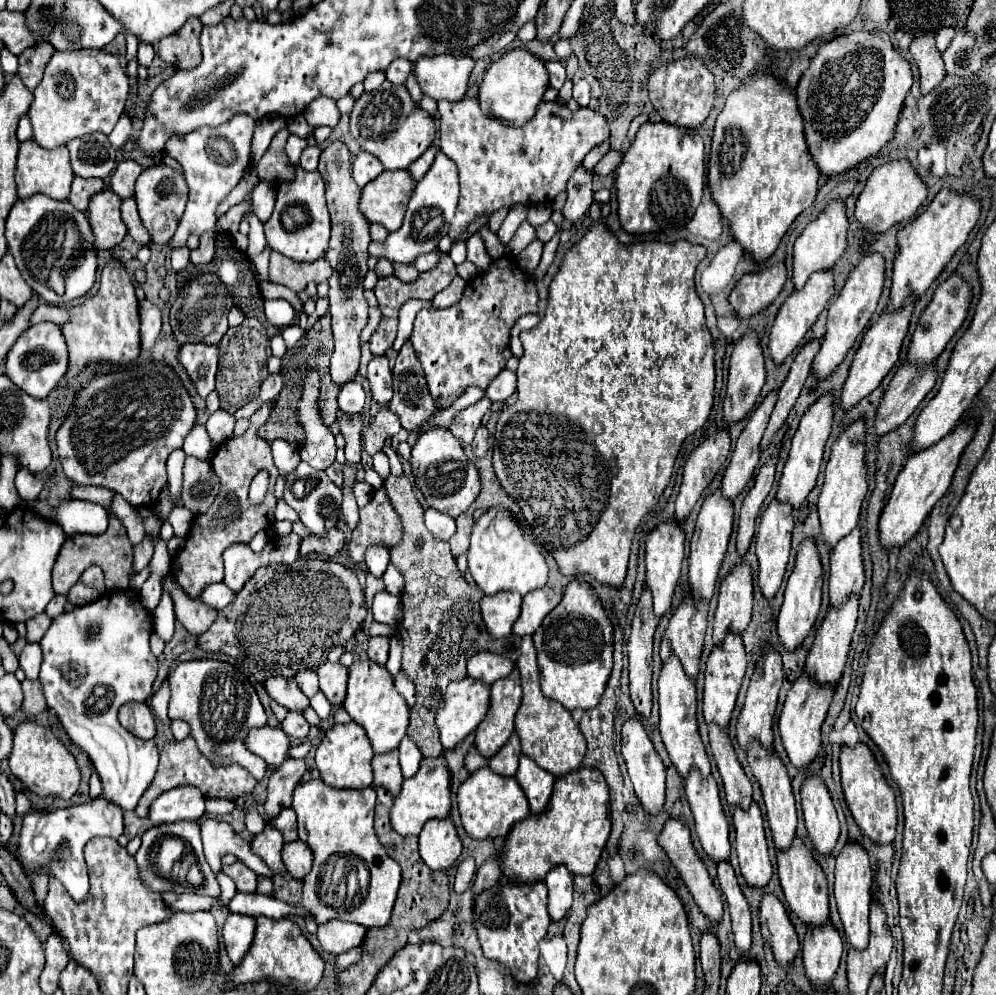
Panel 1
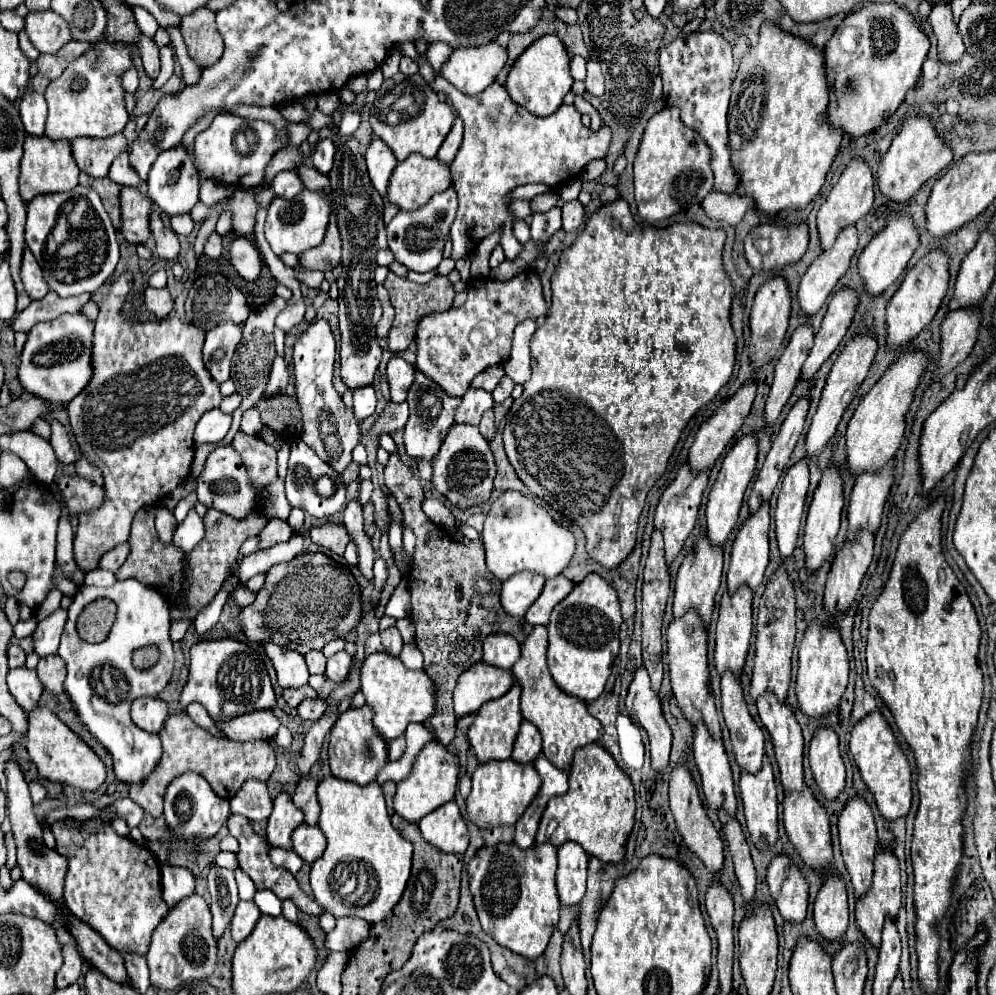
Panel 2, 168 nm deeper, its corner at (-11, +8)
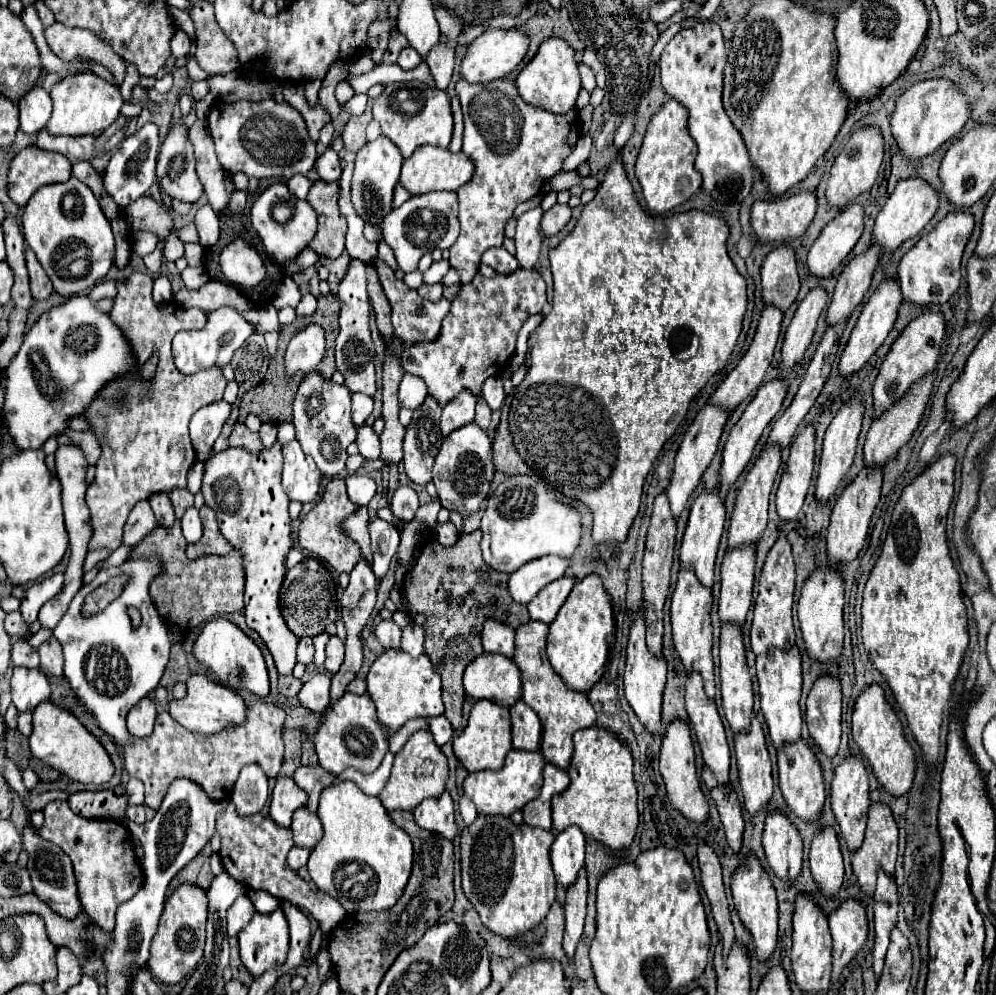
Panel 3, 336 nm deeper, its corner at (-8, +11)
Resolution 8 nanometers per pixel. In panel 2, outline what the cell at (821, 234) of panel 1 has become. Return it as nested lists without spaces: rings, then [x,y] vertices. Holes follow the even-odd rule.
[[[852,158],[850,164],[840,174],[840,180],[834,184],[832,192],[828,194],[828,198],[820,206],[820,212],[818,212],[818,232],[820,232],[820,240],[822,240],[822,250],[826,250],[834,244],[838,232],[844,226],[854,224],[862,216],[866,216],[868,210],[872,208],[872,202],[874,202],[874,176],[872,176],[872,170],[866,164],[866,160]]]

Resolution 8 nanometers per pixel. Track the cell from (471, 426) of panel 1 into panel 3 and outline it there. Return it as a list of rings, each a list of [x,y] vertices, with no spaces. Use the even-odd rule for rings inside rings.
[[[463,389],[457,397],[453,397],[445,407],[441,415],[441,433],[449,435],[451,431],[471,423],[475,419],[475,405],[477,405],[477,395],[471,393],[469,389]]]

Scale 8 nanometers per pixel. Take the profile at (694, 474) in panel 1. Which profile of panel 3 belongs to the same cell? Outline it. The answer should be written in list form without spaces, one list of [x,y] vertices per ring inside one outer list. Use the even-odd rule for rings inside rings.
[[[765,307],[763,309],[759,325],[757,325],[755,339],[753,339],[749,351],[739,361],[739,365],[725,377],[725,381],[717,387],[717,391],[711,395],[711,399],[709,399],[711,405],[719,405],[719,409],[725,409],[725,411],[733,413],[739,407],[739,403],[743,403],[761,385],[761,381],[765,377],[765,371],[767,371],[767,367],[771,365],[771,359],[773,359],[773,351],[775,351],[775,345],[777,345],[781,321],[783,321],[783,313],[779,309],[775,309],[775,307]]]

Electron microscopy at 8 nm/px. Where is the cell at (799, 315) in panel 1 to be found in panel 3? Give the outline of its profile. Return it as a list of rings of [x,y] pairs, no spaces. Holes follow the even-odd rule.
[[[849,205],[825,225],[817,241],[807,253],[807,267],[811,277],[825,279],[847,257],[863,233],[863,207]]]

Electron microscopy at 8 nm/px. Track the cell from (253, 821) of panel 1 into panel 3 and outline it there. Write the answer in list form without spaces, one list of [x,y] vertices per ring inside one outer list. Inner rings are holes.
[[[259,765],[243,767],[231,793],[235,809],[241,815],[255,815],[265,807],[267,799],[269,799],[269,789],[265,773],[259,769]]]

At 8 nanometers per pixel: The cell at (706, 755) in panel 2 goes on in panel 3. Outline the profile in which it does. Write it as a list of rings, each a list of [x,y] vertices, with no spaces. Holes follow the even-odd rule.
[[[699,673],[687,677],[687,695],[685,695],[687,713],[691,727],[697,735],[705,767],[715,775],[721,785],[729,781],[729,745],[725,739],[725,727],[719,719],[717,707],[707,699]]]

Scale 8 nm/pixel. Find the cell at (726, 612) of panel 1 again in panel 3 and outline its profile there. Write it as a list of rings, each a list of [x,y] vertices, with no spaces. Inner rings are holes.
[[[771,447],[771,449],[763,449],[761,457],[755,461],[755,465],[751,467],[749,475],[745,477],[745,483],[739,489],[739,495],[735,499],[735,511],[731,515],[731,525],[729,525],[729,537],[727,537],[727,545],[729,549],[737,549],[741,545],[757,545],[765,533],[767,527],[767,505],[769,505],[769,493],[777,475],[777,469],[781,465],[781,451]]]

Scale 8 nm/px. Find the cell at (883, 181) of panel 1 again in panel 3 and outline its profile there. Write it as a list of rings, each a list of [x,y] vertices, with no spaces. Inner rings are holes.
[[[931,79],[915,83],[899,99],[891,117],[891,133],[899,147],[899,153],[909,163],[919,163],[925,157],[939,151],[947,141],[957,137],[969,121],[969,107],[965,95],[945,79]]]

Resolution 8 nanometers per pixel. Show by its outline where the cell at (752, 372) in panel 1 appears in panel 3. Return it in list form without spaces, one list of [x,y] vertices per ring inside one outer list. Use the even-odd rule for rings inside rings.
[[[791,247],[773,249],[761,267],[761,295],[765,305],[787,311],[799,293],[799,275]]]

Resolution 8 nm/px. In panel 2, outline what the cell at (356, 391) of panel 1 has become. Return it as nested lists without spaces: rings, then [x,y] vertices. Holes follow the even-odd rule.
[[[372,386],[366,388],[358,388],[354,390],[354,414],[356,418],[362,422],[364,418],[372,416],[376,410],[376,394]]]

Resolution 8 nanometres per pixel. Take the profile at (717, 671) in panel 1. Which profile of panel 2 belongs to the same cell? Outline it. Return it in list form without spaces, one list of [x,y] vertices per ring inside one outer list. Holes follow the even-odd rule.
[[[746,584],[738,592],[724,592],[716,634],[720,634],[714,652],[718,672],[732,670],[740,676],[752,634],[752,592]]]

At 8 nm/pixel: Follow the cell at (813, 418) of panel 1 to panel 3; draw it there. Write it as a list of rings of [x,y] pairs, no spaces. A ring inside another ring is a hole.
[[[897,279],[883,281],[881,287],[871,295],[871,299],[865,303],[865,307],[863,307],[863,311],[861,311],[861,315],[859,315],[859,319],[857,319],[853,331],[851,331],[851,337],[849,337],[845,349],[843,349],[841,357],[839,357],[837,371],[839,371],[841,379],[847,379],[853,373],[857,373],[875,355],[875,351],[881,347],[881,343],[889,335],[889,331],[891,331],[891,327],[893,327],[893,323],[897,319],[897,309],[901,305],[901,301],[903,301],[903,297],[899,293]]]

